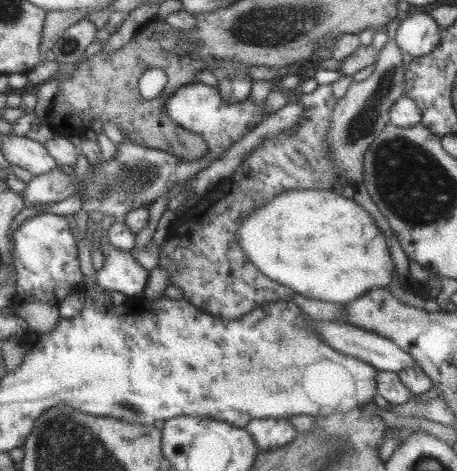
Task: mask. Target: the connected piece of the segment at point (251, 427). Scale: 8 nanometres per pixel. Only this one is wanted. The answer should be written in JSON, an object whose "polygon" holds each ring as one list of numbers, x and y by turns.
{"polygon":[[287,418,252,419,245,429,252,435,260,451,283,448,298,435]]}

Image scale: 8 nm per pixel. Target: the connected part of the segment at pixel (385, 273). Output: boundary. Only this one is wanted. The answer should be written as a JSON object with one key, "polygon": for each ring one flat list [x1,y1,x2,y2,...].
{"polygon":[[310,188,282,192,245,217,236,233,236,244,262,274,308,299,345,306,362,294,388,289,392,284,395,266,384,232,368,210,341,192]]}

